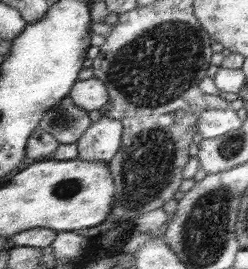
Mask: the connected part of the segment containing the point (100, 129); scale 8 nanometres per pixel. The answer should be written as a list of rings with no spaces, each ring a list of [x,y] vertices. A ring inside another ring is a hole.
[[[102,117],[92,125],[75,143],[77,158],[84,161],[104,161],[109,163],[123,148],[123,123],[111,117]]]

